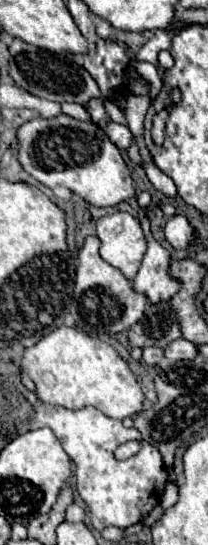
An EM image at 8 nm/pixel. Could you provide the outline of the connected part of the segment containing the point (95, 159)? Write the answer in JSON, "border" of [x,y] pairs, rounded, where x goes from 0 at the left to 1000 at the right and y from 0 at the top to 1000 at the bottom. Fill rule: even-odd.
{"border":[[[317,209],[269,217],[154,217],[77,242],[106,308],[231,345],[308,341],[442,378],[558,378],[644,360],[644,330],[625,308],[587,294],[587,279],[519,257],[452,224],[356,220]]]}

